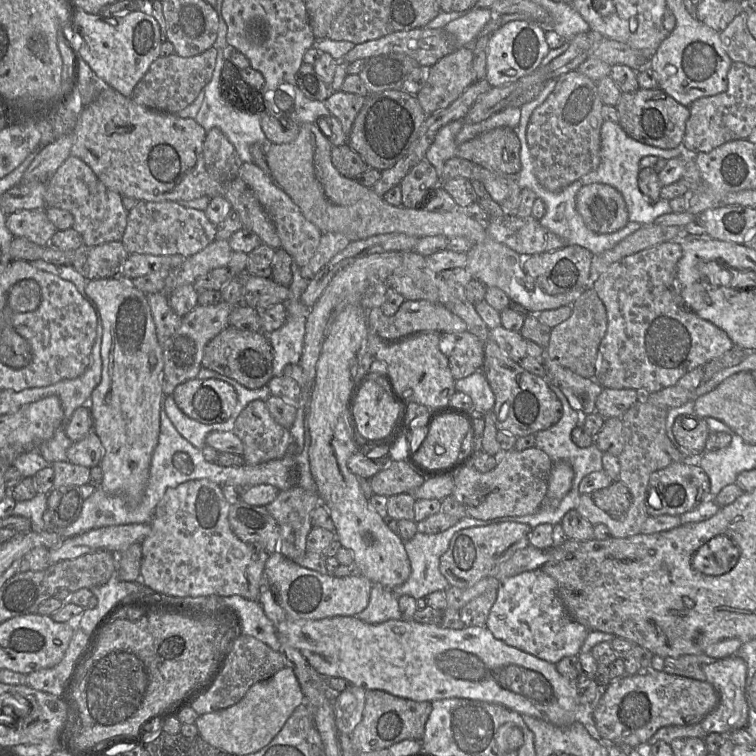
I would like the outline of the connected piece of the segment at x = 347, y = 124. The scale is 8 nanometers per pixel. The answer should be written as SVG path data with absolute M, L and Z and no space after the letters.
M331 91L328 98L324 100L324 105L332 116L339 119L343 132L349 136L354 120L366 99L367 97L354 93Z

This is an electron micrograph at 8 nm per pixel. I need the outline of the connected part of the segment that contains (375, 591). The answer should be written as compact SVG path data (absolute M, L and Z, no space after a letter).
M372 584L369 603L356 617L369 624L379 624L388 620L402 620L397 597L392 590L388 590L379 584Z

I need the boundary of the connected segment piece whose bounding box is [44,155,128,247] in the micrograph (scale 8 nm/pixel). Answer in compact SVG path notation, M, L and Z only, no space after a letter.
M70 155L46 182L44 201L45 208L59 208L73 215L74 222L71 228L81 235L83 245L87 247L121 241L123 237L127 225L128 211L122 204L122 196L106 188L92 169L75 156Z

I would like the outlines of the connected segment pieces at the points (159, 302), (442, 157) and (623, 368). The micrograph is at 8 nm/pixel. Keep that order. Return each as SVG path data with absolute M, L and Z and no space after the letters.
M165 292L149 294L146 298L154 320L158 342L164 348L178 330L182 318L171 309Z
M463 119L449 122L448 124L441 127L435 135L432 144L425 153L424 159L436 168L439 180L440 170L444 163L448 159L456 157L455 137L462 126Z
M679 241L663 242L614 262L592 281L607 314L607 331L599 346L594 378L602 387L634 389L641 395L656 392L676 385L686 373L735 347L725 331L699 317L684 302L676 276L682 254Z

